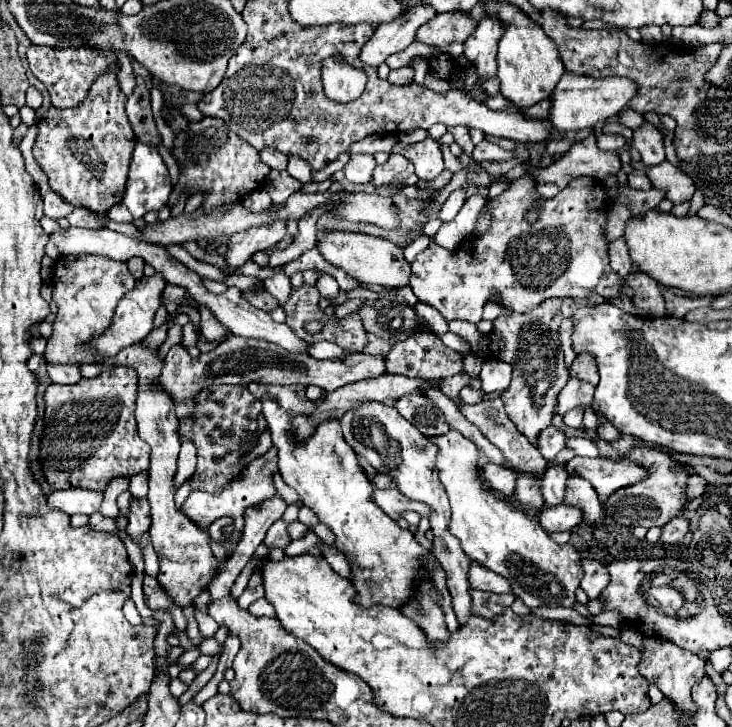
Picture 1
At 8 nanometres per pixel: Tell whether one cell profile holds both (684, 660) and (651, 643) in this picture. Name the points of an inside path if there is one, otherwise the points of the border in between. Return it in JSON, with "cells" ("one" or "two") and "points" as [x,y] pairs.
{"cells":"one","points":[[678,658]]}

